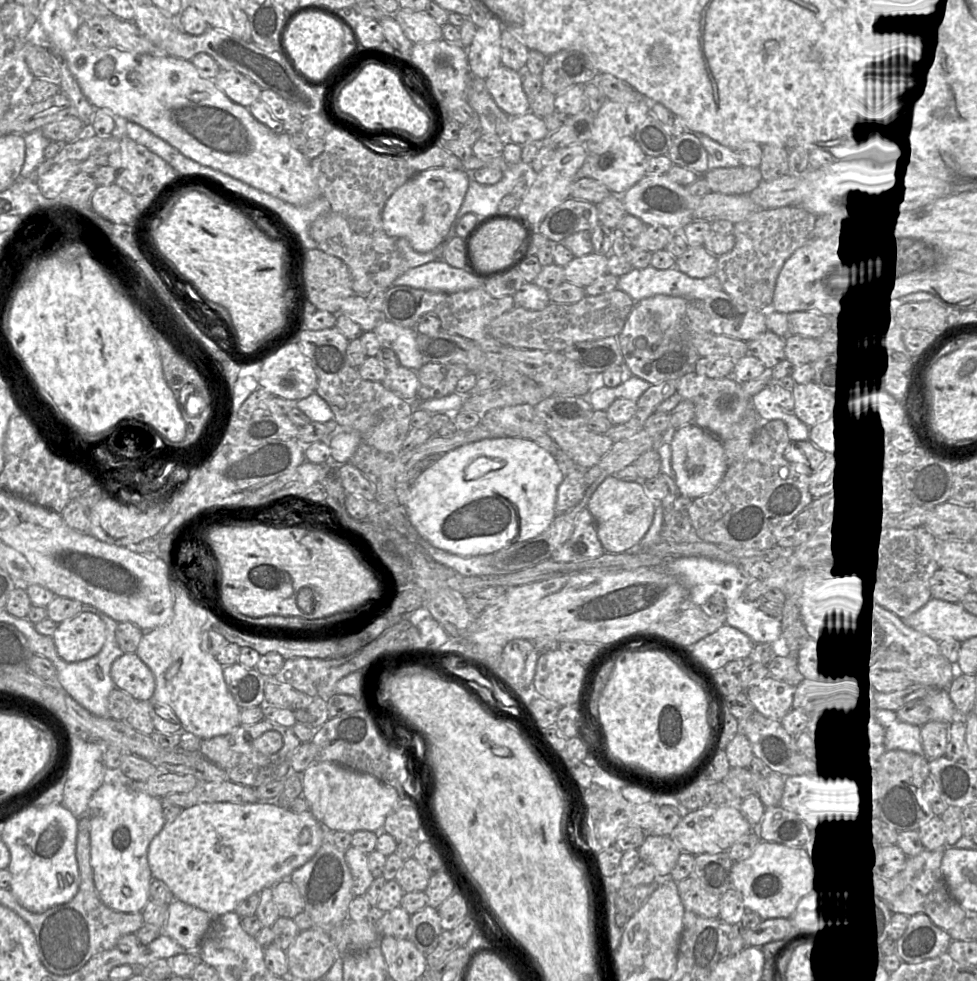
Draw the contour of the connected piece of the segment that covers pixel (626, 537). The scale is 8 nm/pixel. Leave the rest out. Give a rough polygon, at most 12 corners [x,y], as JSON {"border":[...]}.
{"border":[[611,475],[587,508],[605,552],[641,551],[656,502]]}

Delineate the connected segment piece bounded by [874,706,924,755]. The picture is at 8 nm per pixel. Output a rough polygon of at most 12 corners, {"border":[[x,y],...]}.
{"border":[[874,706],[888,751],[924,755],[919,726]]}

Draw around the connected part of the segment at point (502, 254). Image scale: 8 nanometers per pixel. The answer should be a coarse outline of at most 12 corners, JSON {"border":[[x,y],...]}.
{"border":[[511,221],[483,225],[469,240],[483,271],[509,263],[523,238]]}

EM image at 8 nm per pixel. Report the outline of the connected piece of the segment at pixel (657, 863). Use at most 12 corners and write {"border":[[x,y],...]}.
{"border":[[647,834],[638,851],[669,878],[682,849],[670,836]]}

